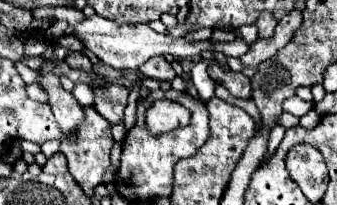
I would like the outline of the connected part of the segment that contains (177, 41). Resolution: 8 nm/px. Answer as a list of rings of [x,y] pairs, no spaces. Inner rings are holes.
[[[100,16],[86,18],[80,26],[70,28],[70,32],[74,32],[78,38],[82,38],[86,48],[90,48],[104,64],[108,64],[112,68],[118,68],[118,70],[136,70],[148,58],[164,56],[164,54],[172,54],[174,58],[190,58],[190,56],[196,56],[204,50],[220,50],[226,56],[238,58],[248,50],[248,44],[242,42],[242,40],[232,40],[228,44],[210,44],[210,42],[196,42],[196,40],[186,40],[186,38],[170,38],[166,34],[154,32],[146,24],[134,24],[134,26],[116,24],[114,20],[106,20],[106,18],[100,18]]]

